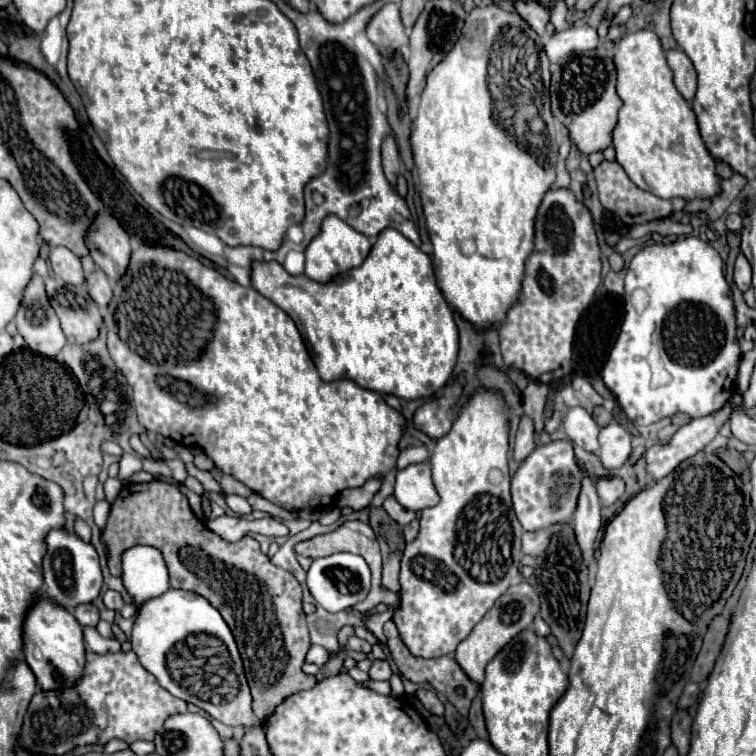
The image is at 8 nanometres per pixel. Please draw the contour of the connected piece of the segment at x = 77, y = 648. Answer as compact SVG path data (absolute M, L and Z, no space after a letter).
M42 597L28 613L24 621L24 659L32 669L36 683L42 691L72 689L84 673L86 647L82 625L60 605Z

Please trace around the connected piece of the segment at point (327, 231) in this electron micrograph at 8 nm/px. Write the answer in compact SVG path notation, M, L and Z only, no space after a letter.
M328 215L322 225L320 225L320 233L310 241L310 245L306 247L306 277L318 281L318 283L326 283L332 277L358 267L364 257L370 253L370 241L368 237L364 237L362 233L354 231L346 221L342 221L336 215Z

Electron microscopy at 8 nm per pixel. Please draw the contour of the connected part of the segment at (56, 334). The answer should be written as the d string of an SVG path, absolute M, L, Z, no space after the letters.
M38 273L32 275L32 281L24 289L24 297L16 313L16 327L28 347L46 357L56 357L66 343L60 321L48 301L44 279Z

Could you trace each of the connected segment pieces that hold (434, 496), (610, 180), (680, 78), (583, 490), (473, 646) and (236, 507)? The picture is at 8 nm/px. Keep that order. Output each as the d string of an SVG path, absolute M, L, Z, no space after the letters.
M414 463L414 465L408 465L406 469L400 469L396 473L394 497L402 507L410 511L422 511L426 507L436 505L440 497L430 477L430 465Z
M602 161L594 169L594 177L596 177L596 185L598 185L600 203L610 213L616 213L626 225L638 225L638 223L648 223L648 221L654 221L654 219L662 219L662 217L668 217L674 211L680 211L686 205L684 199L660 199L660 197L652 195L650 191L636 187L618 163Z
M670 49L666 53L666 57L668 57L668 65L674 73L676 89L684 95L686 101L692 101L694 93L696 93L696 69L694 69L690 57L682 49Z
M582 477L580 483L580 497L574 513L574 525L576 525L576 541L584 553L584 563L590 565L594 557L594 539L600 523L600 499L594 489L594 483L590 477Z
M526 581L520 585L510 587L502 597L498 597L498 601L492 605L492 609L488 609L488 613L476 623L476 627L472 629L472 633L456 647L456 663L464 669L464 673L470 677L470 681L474 681L476 685L482 685L484 681L484 667L488 665L488 661L492 661L492 657L518 633L530 627L534 615L538 613L540 603L536 597L536 591L532 589L532 585L528 585Z
M224 493L224 499L226 499L226 505L228 505L232 511L236 511L238 515L246 515L246 513L252 511L252 507L248 505L248 501L246 501L244 497L240 497L240 495Z

